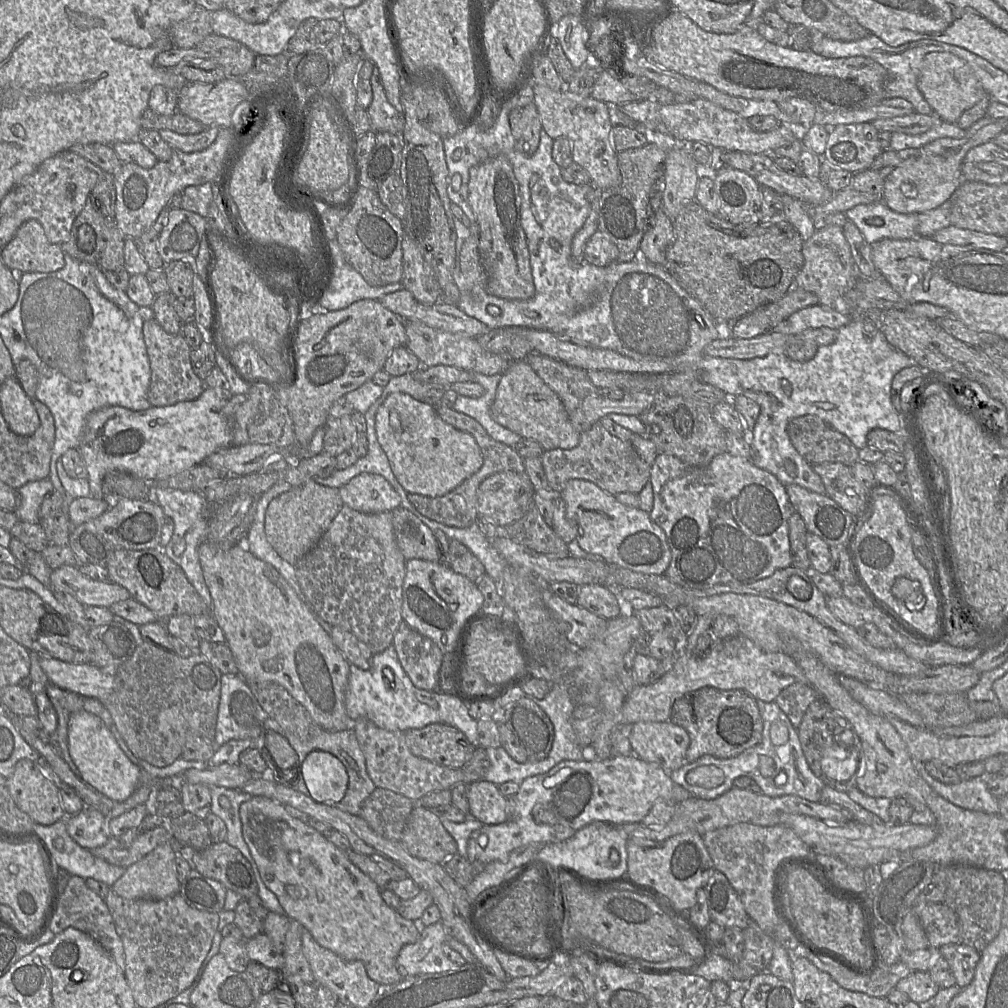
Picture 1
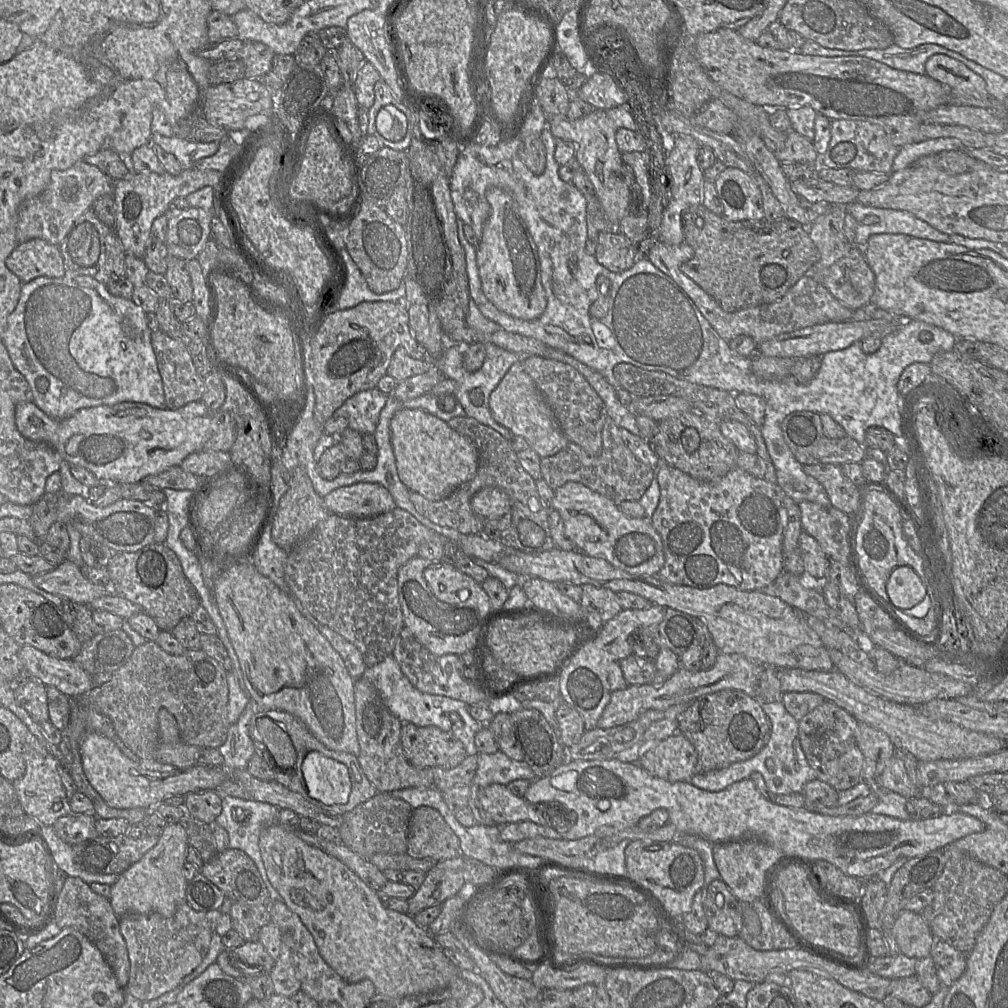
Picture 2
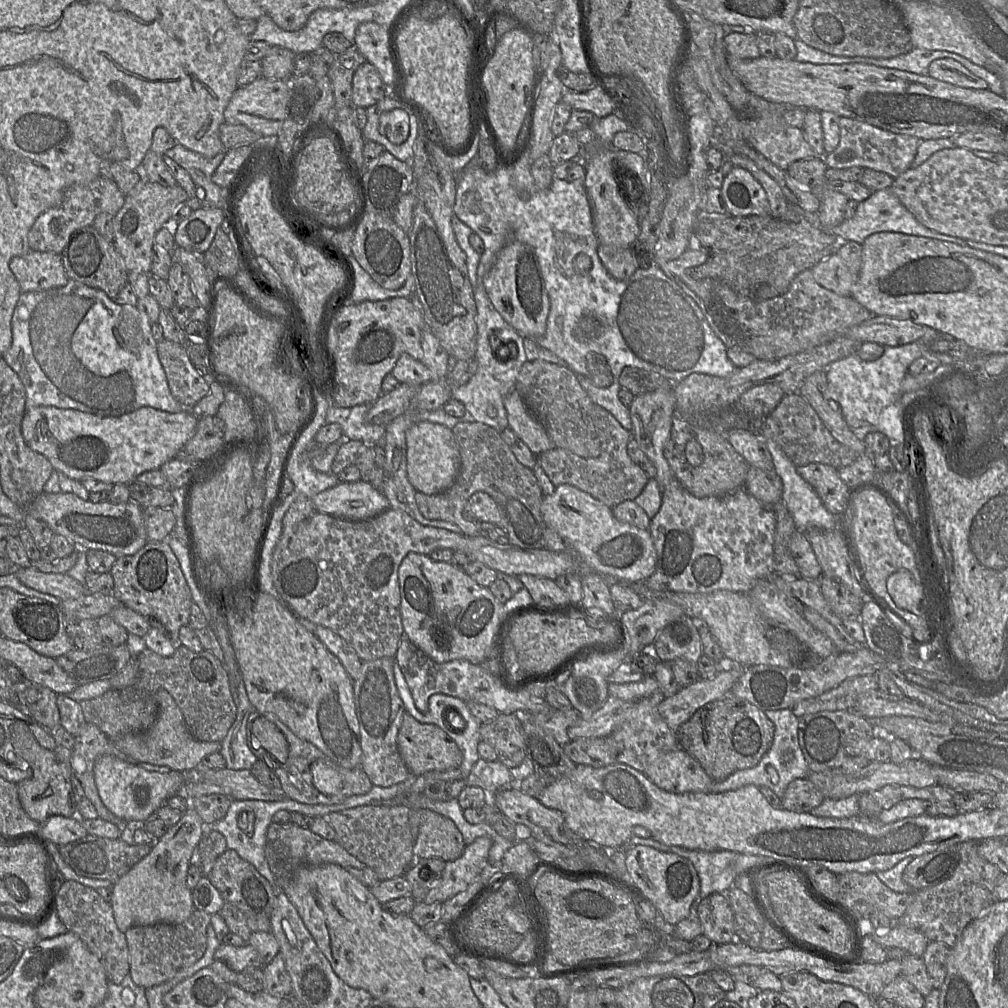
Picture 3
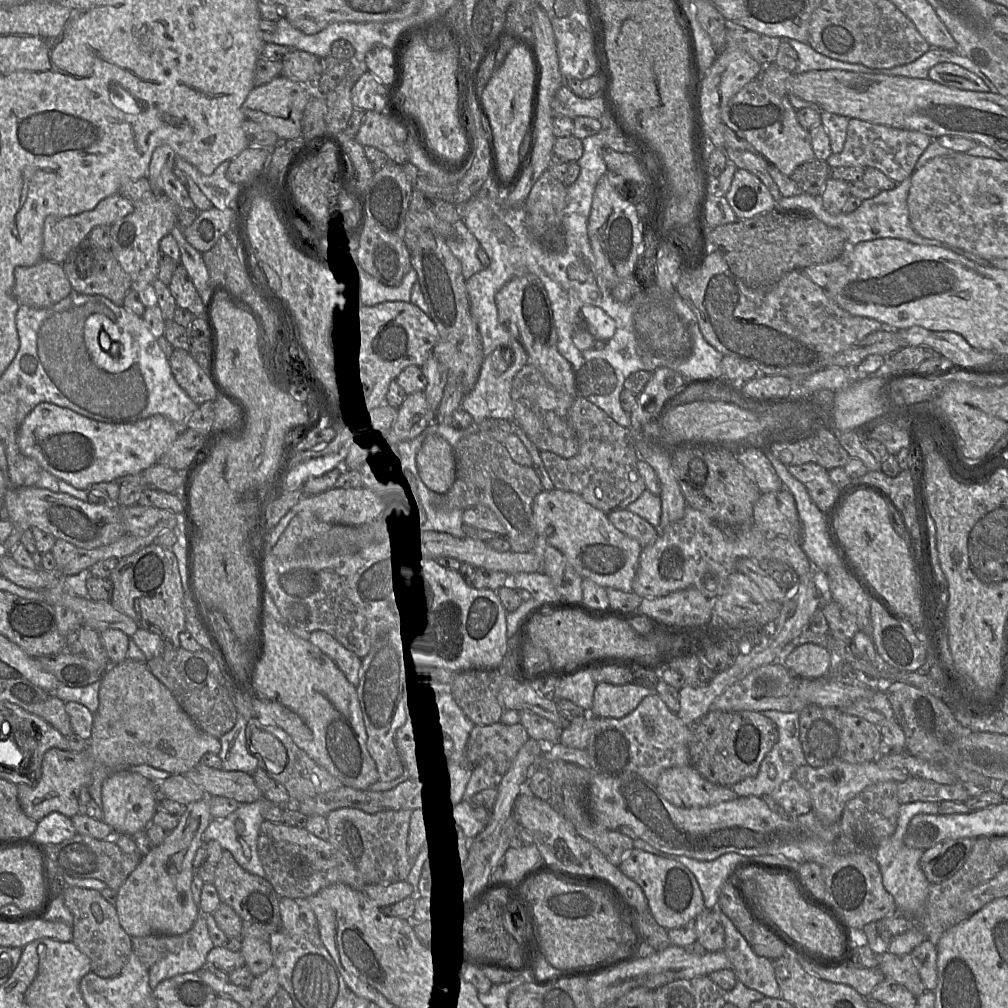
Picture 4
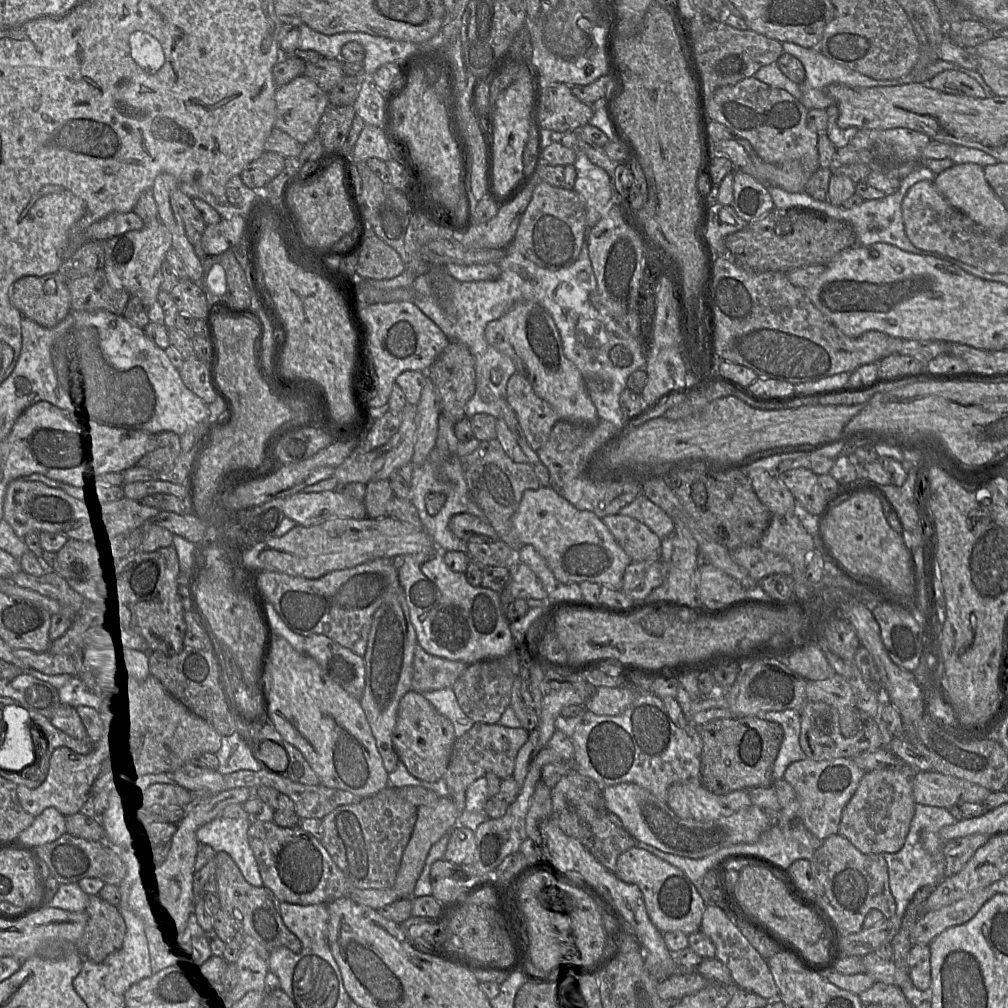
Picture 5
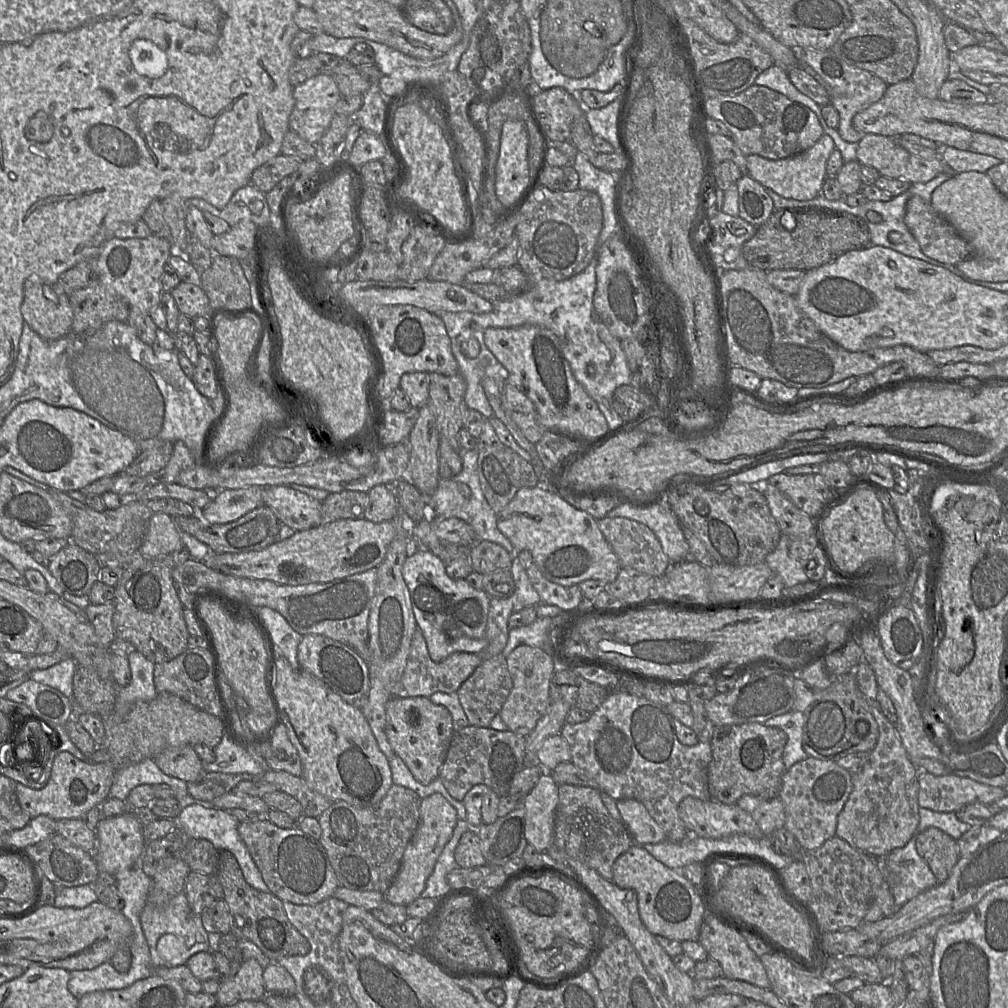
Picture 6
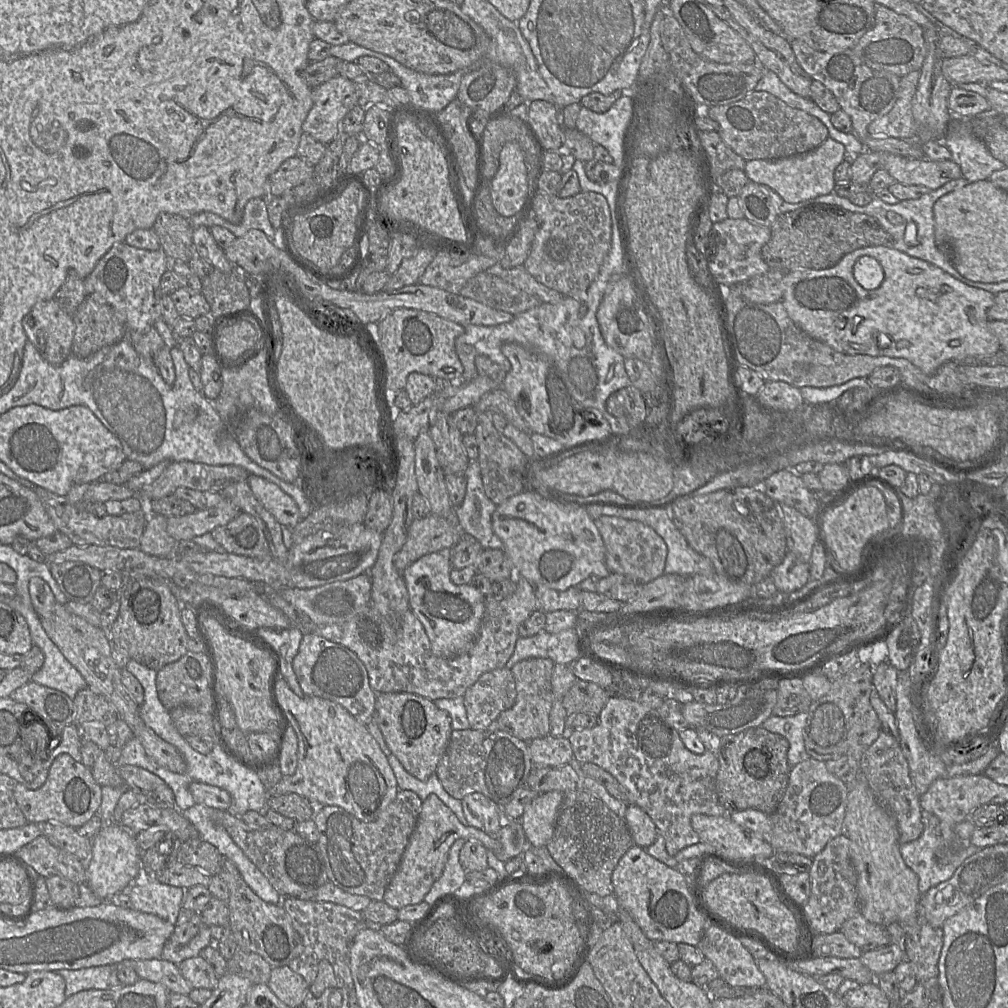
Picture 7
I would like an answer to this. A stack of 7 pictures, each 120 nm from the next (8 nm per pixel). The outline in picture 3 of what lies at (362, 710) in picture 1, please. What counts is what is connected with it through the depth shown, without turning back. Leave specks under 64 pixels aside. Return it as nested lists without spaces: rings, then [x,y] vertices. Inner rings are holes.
[[[396,661],[393,665],[393,672],[397,690],[404,703],[406,712],[412,715],[420,723],[437,725],[457,744],[463,754],[463,760],[459,766],[459,769],[465,776],[468,776],[474,764],[480,758],[477,751],[477,745],[480,741],[480,721],[472,715],[465,701],[458,697],[453,697],[442,693],[436,693],[429,697],[428,711],[419,711],[415,705],[402,670]]]

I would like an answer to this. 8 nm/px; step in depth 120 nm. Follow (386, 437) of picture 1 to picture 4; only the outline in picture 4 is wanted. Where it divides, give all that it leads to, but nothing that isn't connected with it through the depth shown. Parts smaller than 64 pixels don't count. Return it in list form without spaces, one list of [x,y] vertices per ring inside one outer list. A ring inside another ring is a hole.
[[[439,435],[426,437],[416,457],[418,475],[425,486],[445,494],[453,486],[456,465],[453,447]]]

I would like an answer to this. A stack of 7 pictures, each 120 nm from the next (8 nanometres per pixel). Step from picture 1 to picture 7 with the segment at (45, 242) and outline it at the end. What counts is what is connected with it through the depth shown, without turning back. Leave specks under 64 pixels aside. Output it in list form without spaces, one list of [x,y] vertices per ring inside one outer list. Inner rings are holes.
[[[54,299],[36,303],[22,326],[29,341],[38,340],[34,346],[48,363],[58,366],[72,355],[75,324]]]

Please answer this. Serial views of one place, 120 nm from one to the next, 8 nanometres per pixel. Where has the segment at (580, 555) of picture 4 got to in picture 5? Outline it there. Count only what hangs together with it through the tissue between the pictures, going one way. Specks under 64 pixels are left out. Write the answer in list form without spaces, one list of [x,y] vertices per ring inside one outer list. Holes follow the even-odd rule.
[[[551,487],[526,490],[512,517],[523,545],[532,545],[562,583],[592,582],[621,591],[622,579],[631,559],[594,513],[578,510]]]

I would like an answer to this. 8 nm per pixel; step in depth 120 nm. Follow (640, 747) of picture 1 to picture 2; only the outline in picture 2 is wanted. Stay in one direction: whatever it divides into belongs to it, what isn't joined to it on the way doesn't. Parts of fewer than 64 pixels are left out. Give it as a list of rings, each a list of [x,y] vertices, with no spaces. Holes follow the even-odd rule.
[[[680,732],[644,749],[638,764],[651,775],[669,782],[689,782],[696,774],[698,756],[692,743]]]

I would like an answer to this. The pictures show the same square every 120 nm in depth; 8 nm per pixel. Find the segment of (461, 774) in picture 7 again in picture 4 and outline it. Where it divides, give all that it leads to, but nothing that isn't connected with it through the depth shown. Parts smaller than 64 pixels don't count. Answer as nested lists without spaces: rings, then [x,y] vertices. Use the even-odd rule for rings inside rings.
[[[499,721],[475,725],[466,743],[466,757],[473,766],[484,757],[492,758],[497,774],[503,776],[528,739],[529,735],[521,723],[506,725]]]

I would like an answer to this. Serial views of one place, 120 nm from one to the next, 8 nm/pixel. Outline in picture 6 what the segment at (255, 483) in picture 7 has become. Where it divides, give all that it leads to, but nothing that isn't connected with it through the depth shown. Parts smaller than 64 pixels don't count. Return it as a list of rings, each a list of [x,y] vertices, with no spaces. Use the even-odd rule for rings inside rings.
[[[288,485],[263,487],[262,500],[277,518],[295,531],[321,525],[322,502]]]

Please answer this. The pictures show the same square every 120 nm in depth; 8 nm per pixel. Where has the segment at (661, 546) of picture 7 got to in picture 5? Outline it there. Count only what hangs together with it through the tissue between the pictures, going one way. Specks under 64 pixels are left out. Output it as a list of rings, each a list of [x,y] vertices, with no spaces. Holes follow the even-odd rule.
[[[621,514],[605,516],[602,522],[631,562],[661,559],[661,539],[645,524]]]

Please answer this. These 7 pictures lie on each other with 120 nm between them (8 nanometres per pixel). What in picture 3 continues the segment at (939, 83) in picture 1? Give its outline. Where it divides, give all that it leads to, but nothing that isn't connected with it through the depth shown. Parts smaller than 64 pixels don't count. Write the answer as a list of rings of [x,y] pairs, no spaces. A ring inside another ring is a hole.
[[[950,58],[932,61],[928,66],[928,76],[962,88],[988,89],[986,81],[975,76],[959,62]]]

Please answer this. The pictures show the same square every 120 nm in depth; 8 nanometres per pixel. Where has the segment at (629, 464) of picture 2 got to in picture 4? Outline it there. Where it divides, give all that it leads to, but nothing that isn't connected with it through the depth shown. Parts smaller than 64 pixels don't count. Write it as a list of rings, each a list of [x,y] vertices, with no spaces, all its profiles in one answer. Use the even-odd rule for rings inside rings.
[[[578,395],[568,412],[569,426],[579,441],[579,452],[572,458],[562,458],[549,451],[540,451],[541,459],[556,489],[574,492],[596,509],[609,515],[624,510],[636,501],[646,490],[642,476],[637,468],[639,455],[634,446],[629,428],[624,428],[610,418],[603,410]]]

